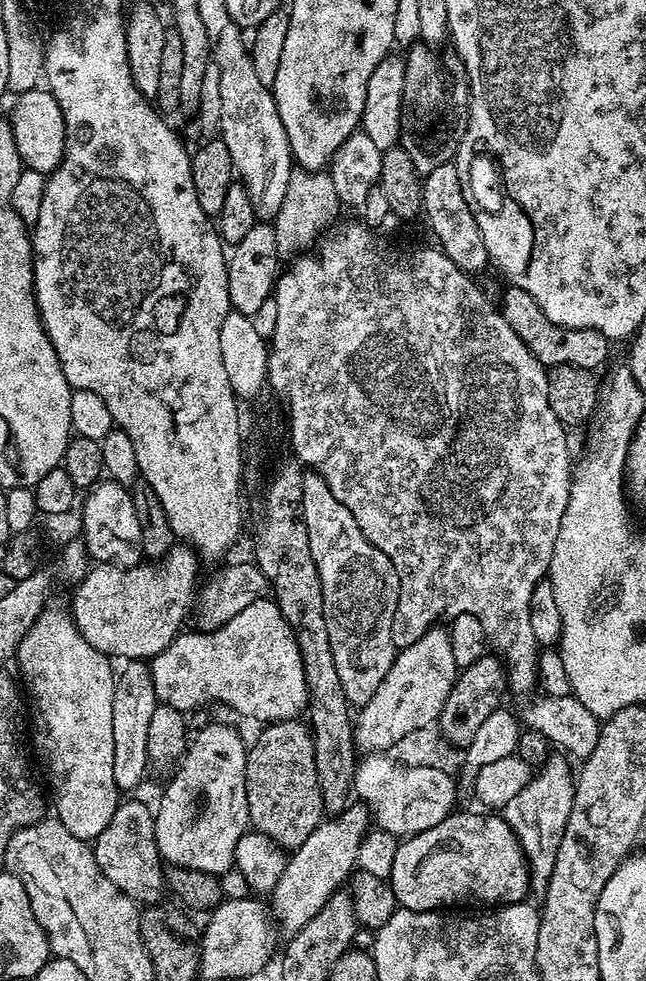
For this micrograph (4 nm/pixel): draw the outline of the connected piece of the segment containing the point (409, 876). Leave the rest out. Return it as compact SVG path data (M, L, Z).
M453 811L438 826L430 826L430 830L399 843L390 877L399 907L415 912L439 912L471 900L476 904L503 906L529 899L528 859L503 815L460 811Z

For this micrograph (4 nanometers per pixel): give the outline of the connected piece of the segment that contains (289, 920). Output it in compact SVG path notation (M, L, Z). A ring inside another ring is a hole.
M363 802L349 803L335 818L325 819L302 846L298 846L284 863L282 878L270 893L270 912L279 931L291 934L302 930L334 893L341 891L340 884L353 875L359 858L359 847L370 831L370 808Z

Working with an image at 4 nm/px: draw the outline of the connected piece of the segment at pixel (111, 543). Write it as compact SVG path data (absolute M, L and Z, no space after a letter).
M111 478L101 479L87 489L84 500L84 509L80 512L80 524L84 527L82 539L89 557L101 564L113 564L119 568L133 568L135 564L145 559L142 550L142 529L138 527L138 514L134 514L132 492L125 485Z

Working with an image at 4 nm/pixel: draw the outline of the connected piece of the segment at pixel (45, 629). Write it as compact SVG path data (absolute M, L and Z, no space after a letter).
M45 607L34 626L26 630L22 642L16 648L14 664L20 667L18 676L30 701L30 728L32 724L36 731L30 736L34 756L38 764L40 759L41 766L48 771L46 784L51 799L52 796L56 799L55 819L60 820L62 826L74 834L74 838L95 842L98 834L106 830L110 818L114 818L114 810L122 799L120 787L114 782L113 715L117 673L114 668L112 672L113 661L104 653L94 650L94 646L82 638L71 615L65 609L63 612L60 608L52 607Z

